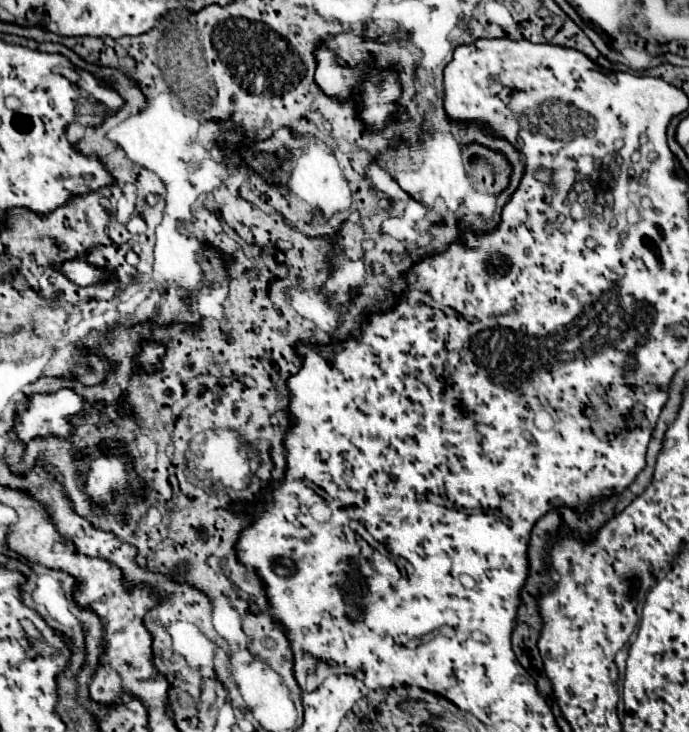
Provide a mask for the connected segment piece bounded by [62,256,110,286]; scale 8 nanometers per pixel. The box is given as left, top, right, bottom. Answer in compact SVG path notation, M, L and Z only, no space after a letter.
M84 256L82 258L76 258L72 262L66 262L62 266L62 272L72 280L76 282L78 286L88 286L88 284L96 284L96 282L102 282L102 280L108 280L110 274L106 270L98 270L94 266L90 266Z

